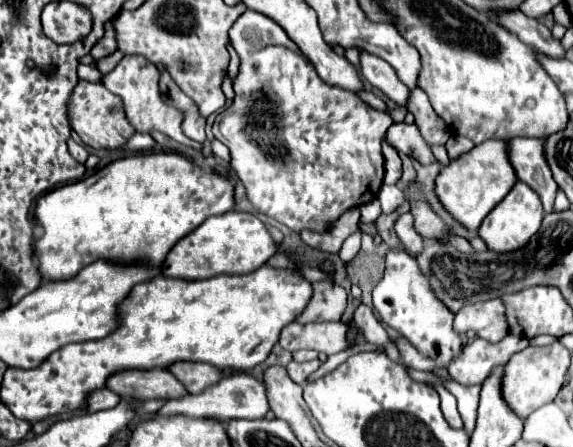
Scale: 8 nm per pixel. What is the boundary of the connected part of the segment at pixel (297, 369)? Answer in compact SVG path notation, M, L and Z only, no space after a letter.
M292 361L292 363L286 365L290 379L296 381L298 385L304 385L308 375L314 373L318 367L320 367L320 361L310 361L310 363L296 363L296 361Z

